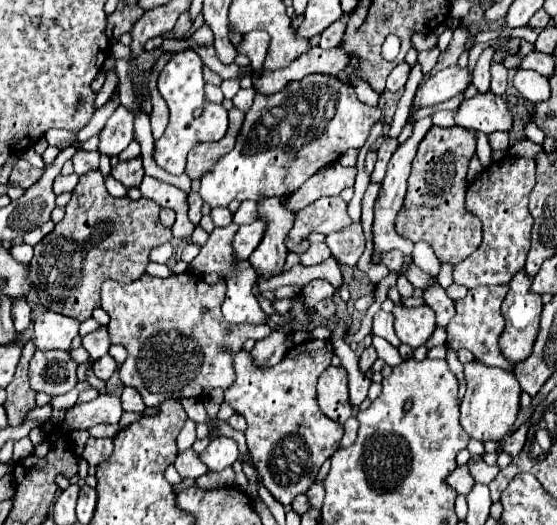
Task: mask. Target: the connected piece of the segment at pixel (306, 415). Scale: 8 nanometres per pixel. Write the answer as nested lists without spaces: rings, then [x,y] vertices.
[[[308,339],[300,345],[294,345],[286,357],[276,365],[276,367],[254,367],[250,353],[240,351],[234,355],[234,371],[236,379],[234,383],[224,391],[224,401],[234,407],[236,413],[240,413],[246,419],[246,443],[252,453],[252,459],[262,475],[262,481],[266,489],[274,495],[276,501],[282,505],[292,503],[292,499],[300,493],[306,493],[308,487],[314,483],[318,469],[322,463],[338,449],[344,427],[340,423],[334,423],[326,415],[322,415],[316,399],[316,379],[320,373],[330,365],[334,351],[330,347],[330,341],[320,341],[320,339]]]

